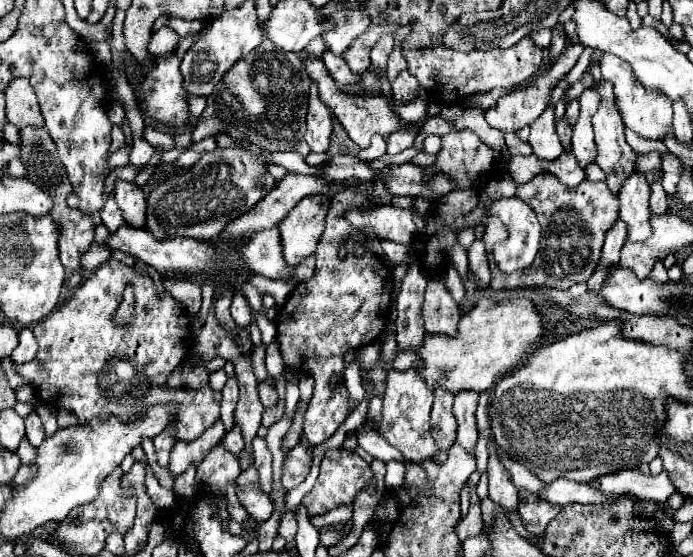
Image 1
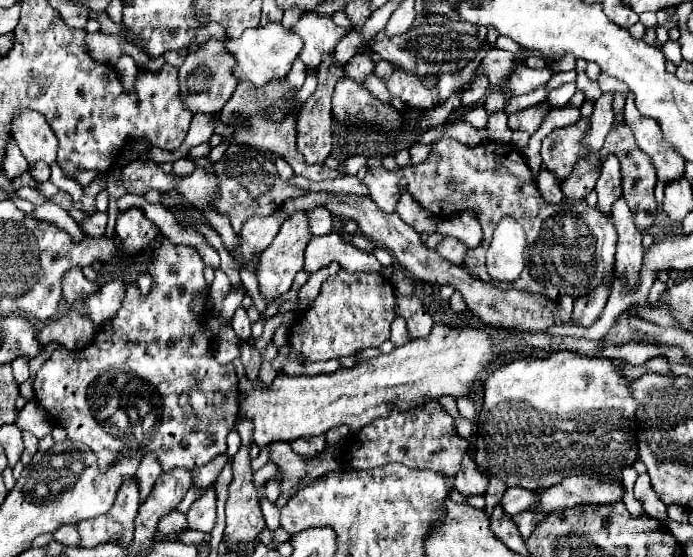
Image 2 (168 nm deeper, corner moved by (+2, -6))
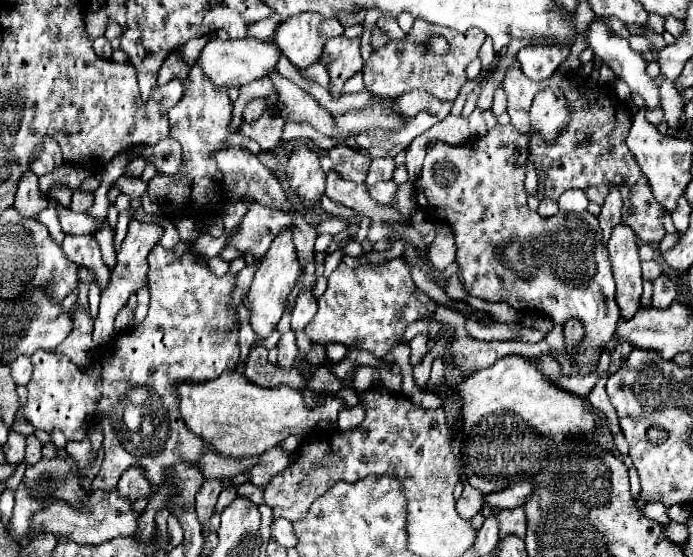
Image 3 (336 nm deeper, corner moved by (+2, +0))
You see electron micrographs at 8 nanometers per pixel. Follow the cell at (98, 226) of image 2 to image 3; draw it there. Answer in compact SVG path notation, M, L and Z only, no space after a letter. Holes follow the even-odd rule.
M58 209L58 219L62 225L64 235L80 235L80 233L92 233L100 227L96 219L90 219L86 213L76 213L72 209Z

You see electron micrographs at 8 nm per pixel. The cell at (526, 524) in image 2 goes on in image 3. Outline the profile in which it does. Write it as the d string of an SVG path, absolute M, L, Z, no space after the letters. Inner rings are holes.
M522 507L516 509L504 509L496 515L498 519L498 529L500 529L500 539L504 539L506 535L516 535L516 537L524 537L526 535L526 517Z

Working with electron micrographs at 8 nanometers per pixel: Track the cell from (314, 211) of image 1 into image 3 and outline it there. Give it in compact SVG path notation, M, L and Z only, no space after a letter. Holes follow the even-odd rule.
M286 227L272 241L266 257L258 265L256 277L252 281L252 287L250 287L248 295L246 295L248 297L248 311L250 311L248 321L250 321L250 325L252 325L258 339L270 337L270 333L276 329L276 325L278 325L278 321L280 321L280 317L286 309L286 303L288 303L286 297L294 289L300 271L302 269L300 269L300 263L298 263L298 255L296 255L296 249L294 249L294 243L292 243L292 231L288 231L288 227Z

